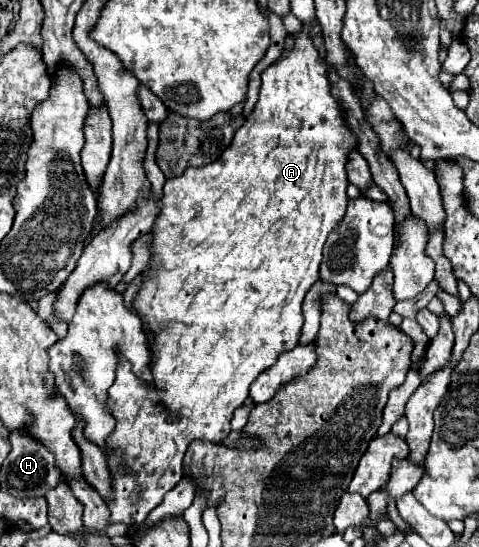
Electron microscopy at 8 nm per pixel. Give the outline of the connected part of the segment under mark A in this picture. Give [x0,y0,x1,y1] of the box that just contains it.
[105,27,357,527]

